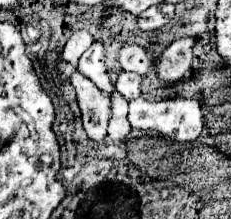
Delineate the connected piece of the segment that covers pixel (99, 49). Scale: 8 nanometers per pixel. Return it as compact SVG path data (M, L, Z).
M101 40L95 41L85 51L78 63L78 71L84 73L100 90L111 94L114 85L111 82L109 71L105 67L105 49Z

